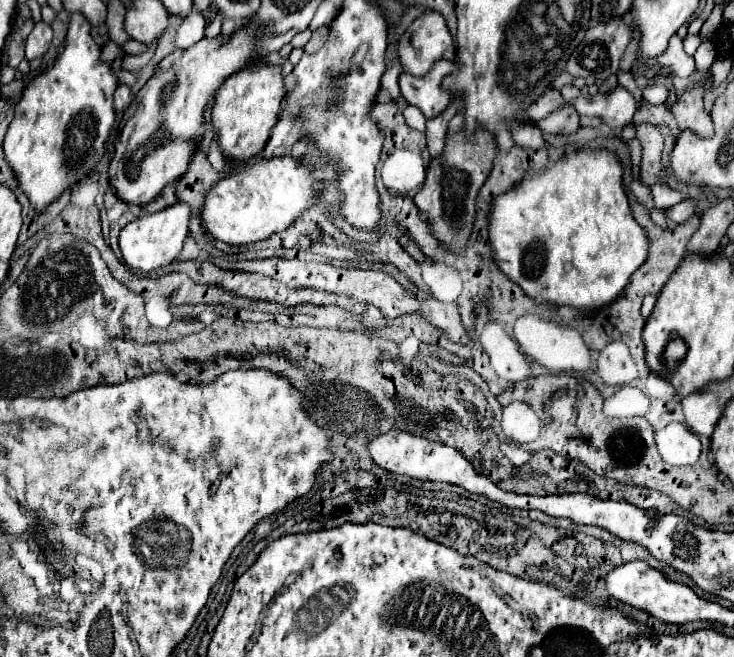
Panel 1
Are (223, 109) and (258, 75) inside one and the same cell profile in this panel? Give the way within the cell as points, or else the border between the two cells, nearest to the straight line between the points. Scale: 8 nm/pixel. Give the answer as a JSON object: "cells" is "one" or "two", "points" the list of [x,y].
{"cells":"one","points":[[240,109]]}

